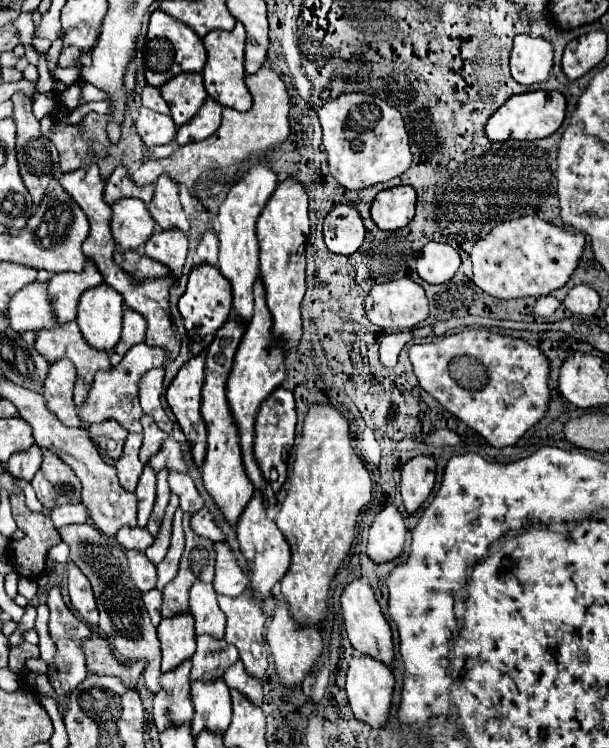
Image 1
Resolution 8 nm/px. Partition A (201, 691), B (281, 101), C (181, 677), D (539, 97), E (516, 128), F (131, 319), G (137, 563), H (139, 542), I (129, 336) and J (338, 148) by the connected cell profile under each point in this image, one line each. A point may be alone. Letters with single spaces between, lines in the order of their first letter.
A
B
C
D E
F I
G
H
J

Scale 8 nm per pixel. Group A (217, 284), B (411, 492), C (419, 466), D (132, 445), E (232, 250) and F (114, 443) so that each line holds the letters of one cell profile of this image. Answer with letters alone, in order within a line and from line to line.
A
B C
D
E
F

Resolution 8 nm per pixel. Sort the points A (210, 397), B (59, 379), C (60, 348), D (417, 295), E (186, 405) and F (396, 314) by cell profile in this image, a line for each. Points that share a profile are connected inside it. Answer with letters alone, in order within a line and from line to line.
A
B
C
D F
E

